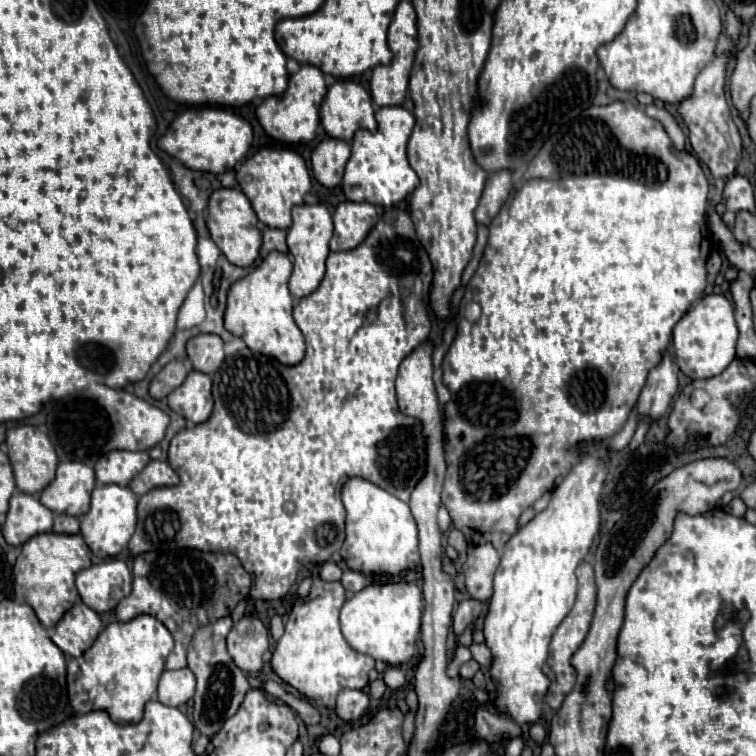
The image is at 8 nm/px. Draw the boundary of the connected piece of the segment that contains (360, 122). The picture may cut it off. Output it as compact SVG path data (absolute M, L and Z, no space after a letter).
M353 80L335 82L323 100L321 124L329 136L345 142L351 142L359 128L375 132L375 108L369 92Z

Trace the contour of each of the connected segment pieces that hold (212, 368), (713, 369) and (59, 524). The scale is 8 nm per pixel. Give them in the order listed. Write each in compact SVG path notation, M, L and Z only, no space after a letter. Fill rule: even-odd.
M199 334L187 342L187 356L195 370L215 374L225 360L223 340L217 334Z
M723 294L703 296L673 328L673 346L679 368L689 378L711 378L723 372L735 358L737 324L731 302Z
M57 514L55 516L55 524L53 524L53 532L79 534L79 518L69 516L69 514Z

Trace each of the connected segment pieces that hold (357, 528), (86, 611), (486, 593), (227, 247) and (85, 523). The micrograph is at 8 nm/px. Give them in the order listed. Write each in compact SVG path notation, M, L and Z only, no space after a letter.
M351 478L343 486L347 510L347 538L341 556L347 568L357 572L387 572L391 576L419 568L417 524L409 504L363 478Z
M77 602L55 626L53 642L71 656L81 656L101 632L101 618L95 610L87 608L83 602Z
M493 544L473 546L467 552L467 562L463 564L465 586L471 598L489 600L493 592L493 574L499 568L499 550Z
M221 188L211 194L207 228L211 232L213 242L219 246L219 250L225 254L225 258L231 264L245 268L257 260L263 238L261 238L261 230L257 226L255 210L253 210L249 198L239 188Z
M97 486L91 494L91 510L81 516L81 536L97 558L117 556L129 542L137 524L137 494L127 486Z

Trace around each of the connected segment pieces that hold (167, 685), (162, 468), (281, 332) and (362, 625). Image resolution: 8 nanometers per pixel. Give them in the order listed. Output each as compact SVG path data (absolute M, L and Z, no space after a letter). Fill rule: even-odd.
M189 668L165 670L159 680L159 702L181 706L195 694L195 676Z
M151 460L151 464L147 464L147 468L143 468L143 472L139 472L139 476L131 482L131 486L135 490L141 488L141 492L159 488L159 486L175 486L179 484L179 476L177 472L161 460Z
M271 252L251 274L237 280L227 294L225 328L243 338L251 352L279 360L281 364L299 364L305 356L305 338L293 320L293 296L287 288L293 264L287 254Z
M415 582L403 584L373 584L363 592L357 592L341 608L341 632L347 644L391 666L401 666L409 662L415 654L415 644L421 634L421 614L423 614L423 592Z

